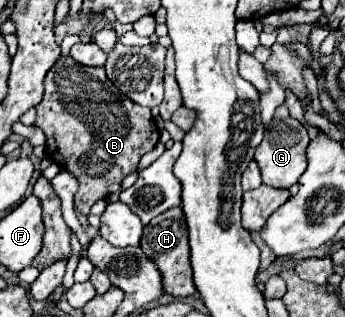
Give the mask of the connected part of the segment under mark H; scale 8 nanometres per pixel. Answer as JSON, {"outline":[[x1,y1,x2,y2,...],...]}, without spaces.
{"outline":[[171,207,167,213,161,213,159,217,153,217,143,229,143,241,141,249,145,251,147,257,155,259,159,265,159,271,163,273,163,289,165,293,173,297,187,297,195,293,193,285,193,271,191,271,191,255,189,255,189,239,187,239,187,223,183,217,181,207]]}

